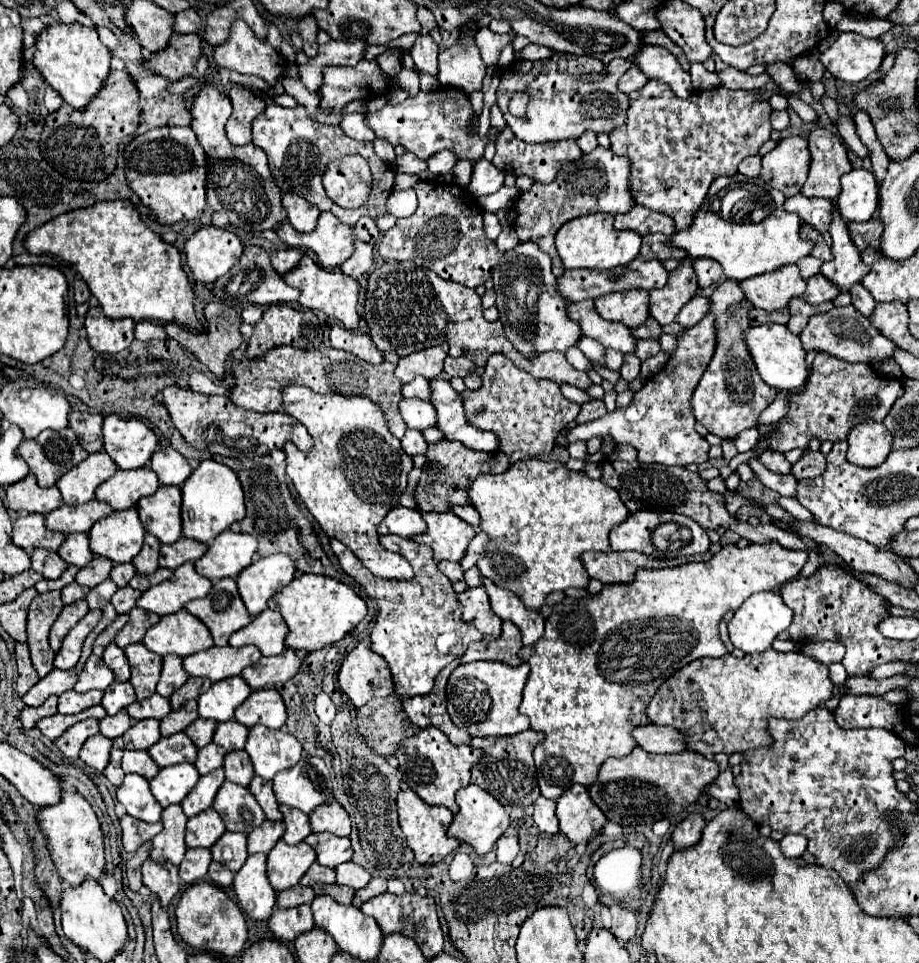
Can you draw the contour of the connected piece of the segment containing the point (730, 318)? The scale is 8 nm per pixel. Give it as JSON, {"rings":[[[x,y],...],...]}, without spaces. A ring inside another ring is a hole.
{"rings":[[[735,279],[723,281],[709,299],[711,299],[711,313],[717,319],[719,337],[717,337],[715,355],[713,355],[707,371],[703,373],[697,389],[691,395],[691,407],[693,407],[693,415],[695,415],[697,423],[705,425],[709,433],[713,433],[721,439],[735,439],[741,431],[757,427],[761,411],[773,403],[777,389],[769,387],[759,377],[759,373],[753,365],[753,359],[745,347],[743,331],[749,327],[749,313],[745,309],[739,309],[737,315],[725,313],[727,307],[741,303],[745,299],[743,291],[739,289],[739,283]]]}

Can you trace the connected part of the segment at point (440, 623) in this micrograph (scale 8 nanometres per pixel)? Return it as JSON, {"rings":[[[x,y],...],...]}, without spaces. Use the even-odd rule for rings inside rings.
{"rings":[[[381,535],[383,545],[397,551],[413,567],[411,581],[389,581],[375,577],[367,571],[347,547],[341,547],[337,539],[331,539],[331,549],[339,559],[339,567],[365,587],[367,595],[373,595],[377,603],[377,619],[371,629],[371,649],[381,655],[393,673],[396,694],[400,701],[417,693],[429,693],[437,673],[453,659],[467,651],[471,641],[479,641],[483,635],[461,619],[461,603],[451,587],[451,581],[437,569],[429,547],[401,539],[399,535]]]}

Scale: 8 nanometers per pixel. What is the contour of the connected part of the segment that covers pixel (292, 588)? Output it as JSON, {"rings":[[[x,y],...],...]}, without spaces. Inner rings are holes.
{"rings":[[[297,575],[287,587],[283,587],[279,593],[269,599],[269,609],[275,609],[281,613],[289,627],[289,635],[285,637],[285,647],[289,649],[305,649],[305,651],[317,651],[323,647],[329,647],[343,639],[365,615],[367,605],[365,601],[355,595],[355,591],[337,579],[323,577],[323,575]]]}

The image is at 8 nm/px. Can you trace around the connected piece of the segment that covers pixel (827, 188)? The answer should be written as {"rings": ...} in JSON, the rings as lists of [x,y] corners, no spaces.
{"rings":[[[815,127],[807,135],[807,143],[811,153],[811,167],[801,193],[805,197],[825,197],[833,201],[841,193],[841,175],[851,169],[847,149],[835,133],[821,127]]]}

